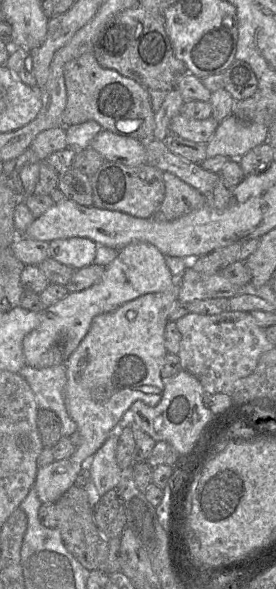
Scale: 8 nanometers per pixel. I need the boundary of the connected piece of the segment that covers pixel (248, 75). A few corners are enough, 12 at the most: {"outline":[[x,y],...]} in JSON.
{"outline":[[235,59],[223,74],[234,100],[256,93],[258,80],[248,63]]}

